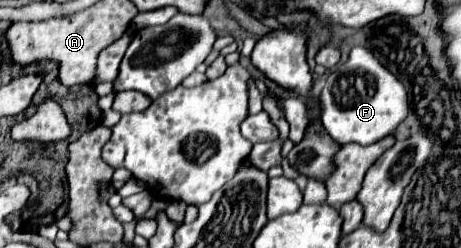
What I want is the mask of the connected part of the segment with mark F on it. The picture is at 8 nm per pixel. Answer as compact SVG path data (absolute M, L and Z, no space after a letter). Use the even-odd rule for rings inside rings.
M355 46L347 62L339 64L327 76L319 98L323 102L323 126L339 144L373 144L375 140L381 140L391 134L407 118L409 112L409 100L403 84L387 68L383 68L375 60L375 56L367 52L367 48L361 46Z

